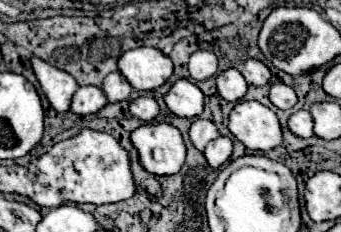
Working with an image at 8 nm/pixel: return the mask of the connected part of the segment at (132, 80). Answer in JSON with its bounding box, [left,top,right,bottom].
[119,48,173,90]

